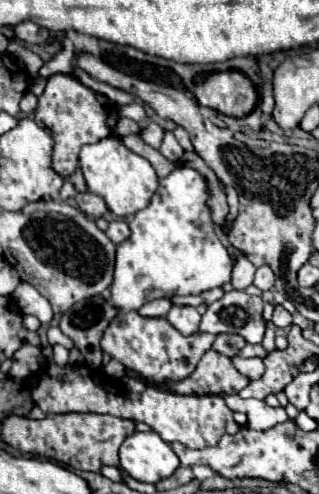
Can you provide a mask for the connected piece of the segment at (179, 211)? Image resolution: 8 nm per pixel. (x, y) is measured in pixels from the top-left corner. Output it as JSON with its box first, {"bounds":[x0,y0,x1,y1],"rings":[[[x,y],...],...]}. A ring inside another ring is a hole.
{"bounds":[109,165,233,311],"rings":[[[183,165],[159,181],[149,205],[141,209],[131,227],[131,245],[117,245],[115,275],[109,303],[119,311],[137,311],[147,301],[175,295],[197,295],[231,281],[233,261],[219,241],[207,207],[205,179]]]}

